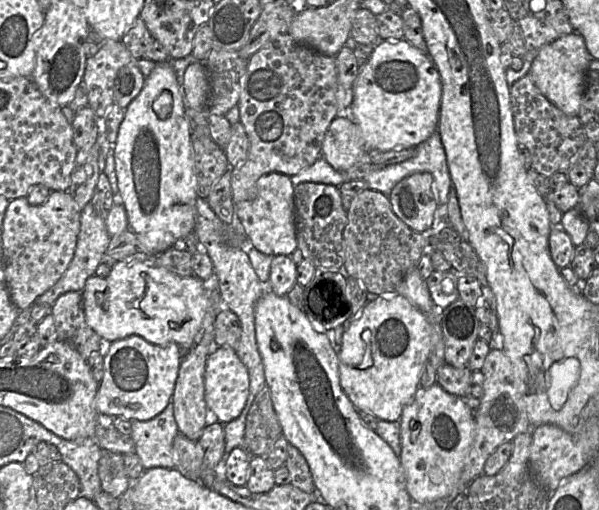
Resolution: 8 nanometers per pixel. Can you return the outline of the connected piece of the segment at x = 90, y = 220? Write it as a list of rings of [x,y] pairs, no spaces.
[[[91,199],[81,211],[80,231],[72,261],[57,283],[38,297],[34,304],[53,306],[58,297],[64,293],[70,291],[82,292],[87,279],[95,274],[97,267],[102,263],[102,258],[106,253],[111,237],[107,231],[105,220],[95,212]]]

